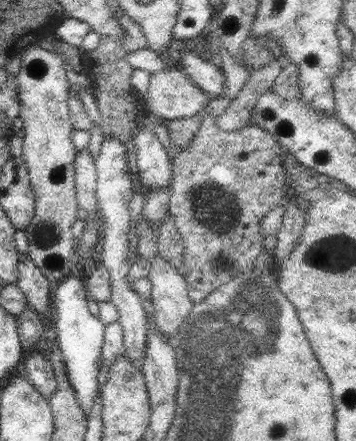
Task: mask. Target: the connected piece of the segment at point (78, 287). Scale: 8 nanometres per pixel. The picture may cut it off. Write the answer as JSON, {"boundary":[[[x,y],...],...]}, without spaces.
{"boundary":[[[75,269],[59,284],[51,304],[53,310],[51,323],[57,329],[56,339],[59,349],[63,353],[67,377],[69,377],[73,389],[77,391],[79,405],[85,411],[85,418],[88,420],[94,404],[94,397],[100,387],[97,382],[97,374],[100,369],[101,346],[105,340],[105,324],[101,323],[98,317],[93,316],[87,307],[90,297],[85,288],[84,278],[85,272]]]}

